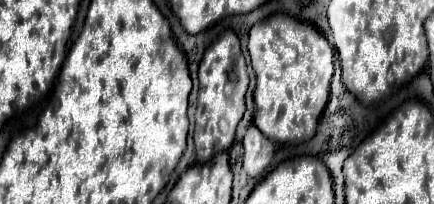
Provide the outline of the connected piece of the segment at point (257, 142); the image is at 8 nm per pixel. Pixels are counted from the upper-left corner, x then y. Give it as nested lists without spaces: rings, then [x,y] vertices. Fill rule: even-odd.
[[[250,124],[242,144],[244,144],[244,172],[248,176],[260,176],[272,160],[274,142],[268,140],[254,124]]]

